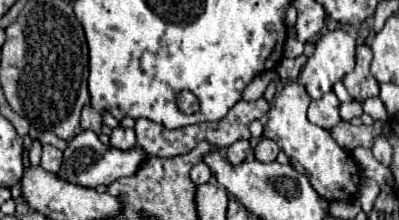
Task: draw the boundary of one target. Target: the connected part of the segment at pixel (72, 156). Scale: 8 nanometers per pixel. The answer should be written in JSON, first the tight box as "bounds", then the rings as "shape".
{"bounds":[57,131,145,189],"shape":[[[83,131],[79,135],[75,135],[69,143],[69,147],[63,153],[63,165],[57,173],[57,177],[61,177],[63,181],[81,185],[81,187],[89,187],[95,189],[97,185],[111,185],[115,179],[119,177],[129,177],[133,175],[139,165],[143,163],[145,153],[141,147],[135,147],[131,151],[121,151],[115,147],[105,147],[99,137],[93,131]]]}

